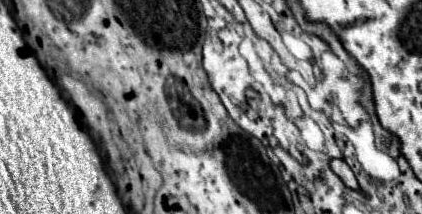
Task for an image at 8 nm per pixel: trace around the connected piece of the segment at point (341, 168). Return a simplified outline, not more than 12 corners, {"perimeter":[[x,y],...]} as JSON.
{"perimeter":[[331,159],[333,173],[349,189],[359,189],[343,159]]}

